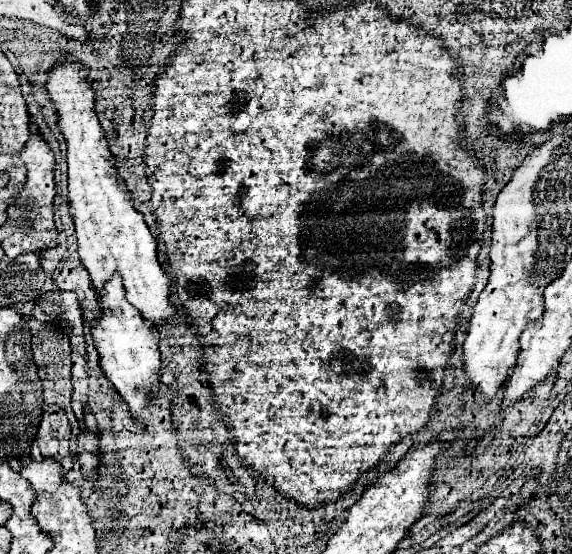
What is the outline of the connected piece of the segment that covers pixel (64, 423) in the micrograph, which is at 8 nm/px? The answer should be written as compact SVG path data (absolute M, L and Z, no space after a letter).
M52 404L52 406L48 406L48 410L44 410L40 426L38 426L36 442L38 442L40 452L44 456L52 456L56 460L62 460L64 470L66 472L72 470L72 464L74 464L72 462L74 454L70 452L72 430L70 430L70 422L66 418L66 412L58 404Z

